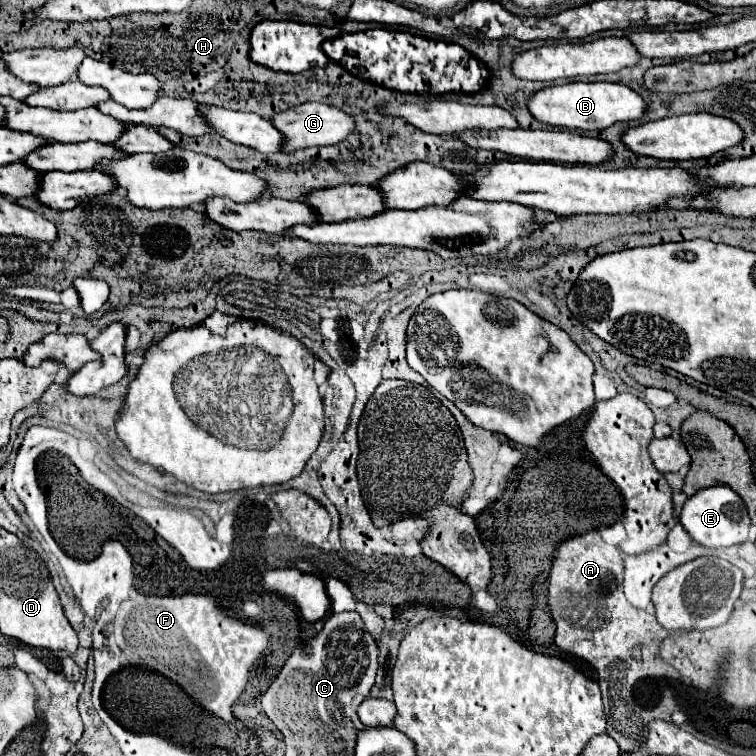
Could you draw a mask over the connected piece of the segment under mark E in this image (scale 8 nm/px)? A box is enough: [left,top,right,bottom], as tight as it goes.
[680,485,750,549]

